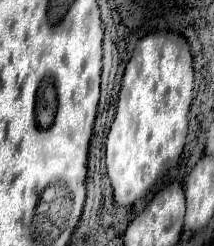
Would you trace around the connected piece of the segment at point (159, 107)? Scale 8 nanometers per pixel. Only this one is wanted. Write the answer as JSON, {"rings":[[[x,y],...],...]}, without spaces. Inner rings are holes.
{"rings":[[[152,31],[134,48],[130,62],[122,76],[122,88],[116,104],[116,118],[106,140],[106,172],[114,188],[114,200],[118,206],[132,206],[144,198],[154,182],[178,162],[186,134],[188,134],[188,112],[194,90],[194,70],[190,44],[180,32]]]}

